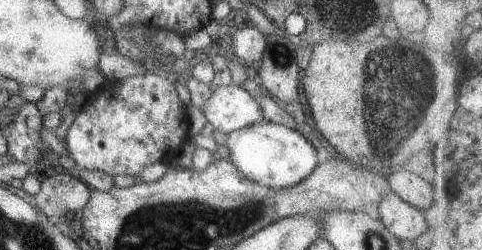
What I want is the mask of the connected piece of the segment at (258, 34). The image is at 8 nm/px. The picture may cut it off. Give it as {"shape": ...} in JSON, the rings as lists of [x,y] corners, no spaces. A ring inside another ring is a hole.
{"shape":[[[256,27],[234,29],[227,39],[232,46],[237,60],[245,64],[253,64],[261,60],[267,45],[266,35]]]}

